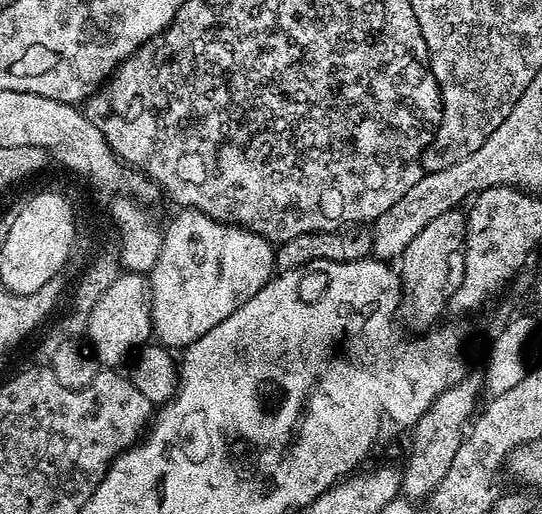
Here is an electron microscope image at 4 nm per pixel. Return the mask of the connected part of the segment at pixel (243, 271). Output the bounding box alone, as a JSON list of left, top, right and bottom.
[147,209,275,348]

